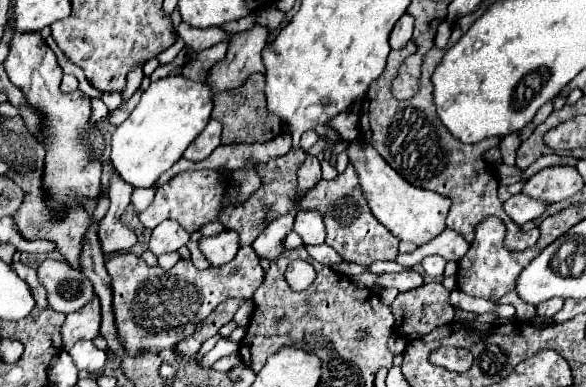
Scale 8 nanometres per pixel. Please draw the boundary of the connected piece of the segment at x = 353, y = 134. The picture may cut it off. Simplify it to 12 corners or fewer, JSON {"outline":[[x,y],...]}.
{"outline":[[351,112],[337,114],[333,126],[343,140],[359,136],[359,116]]}

